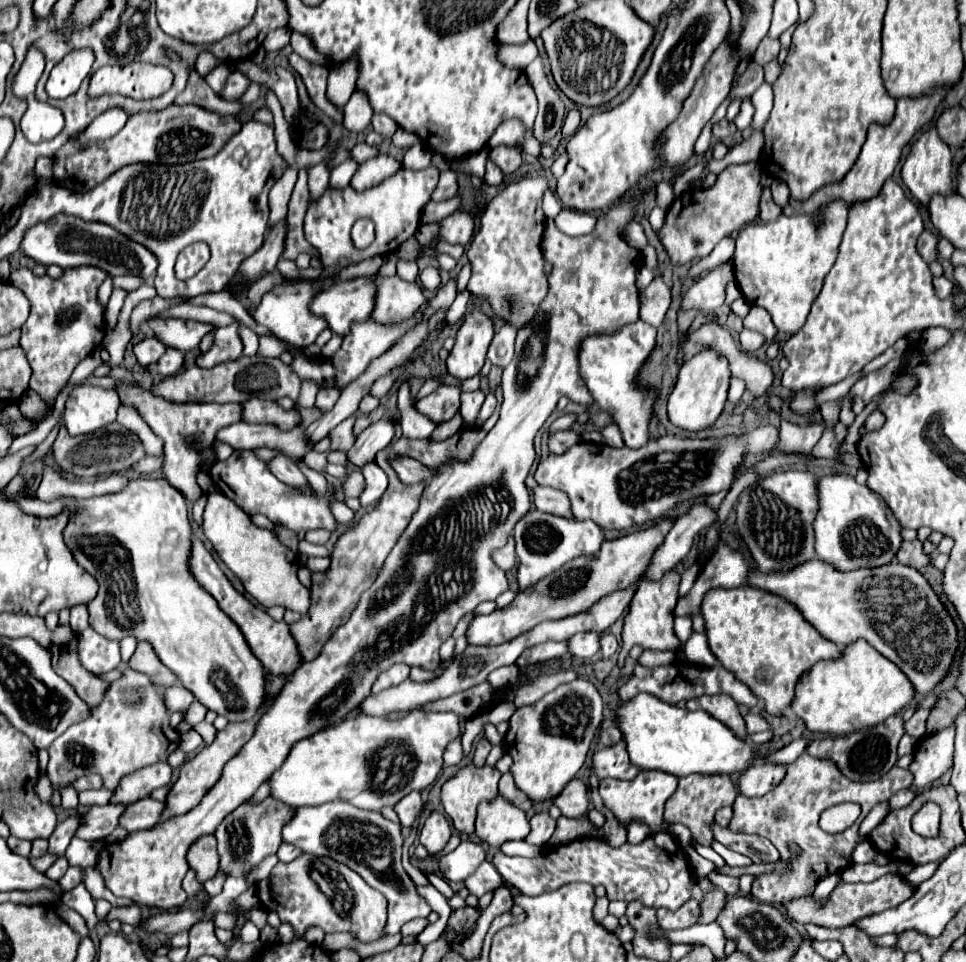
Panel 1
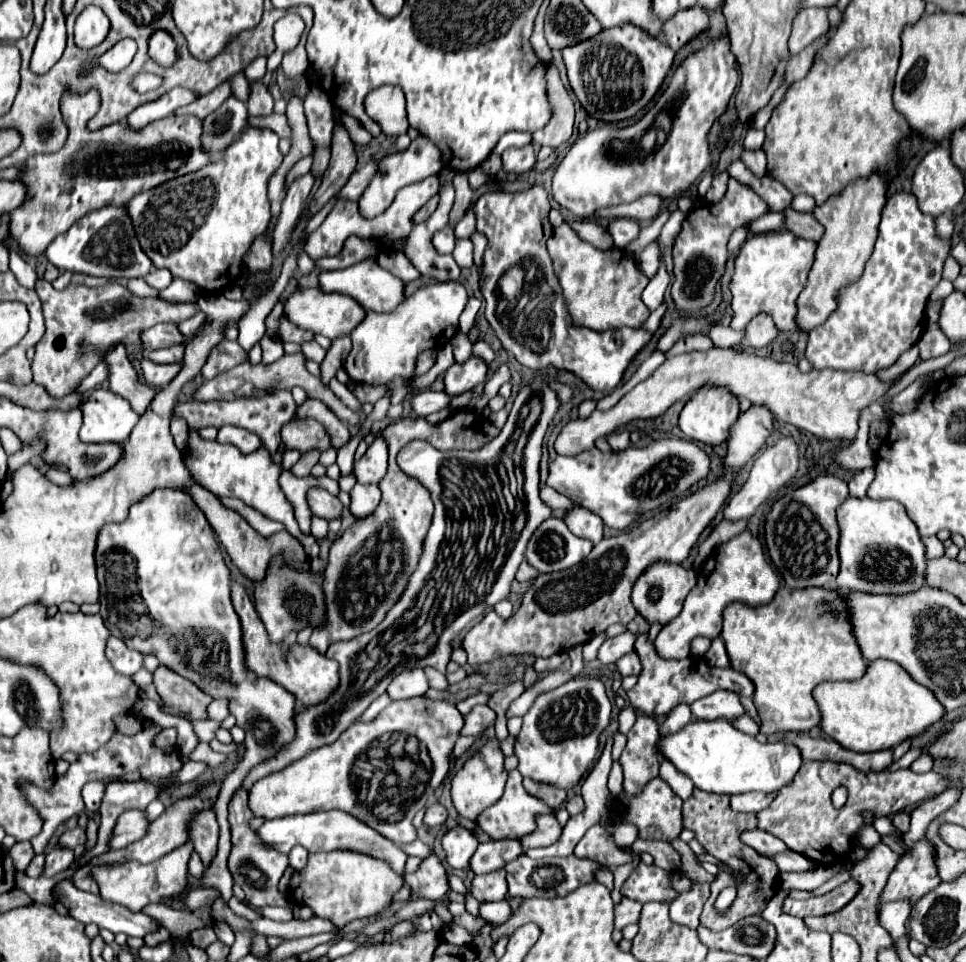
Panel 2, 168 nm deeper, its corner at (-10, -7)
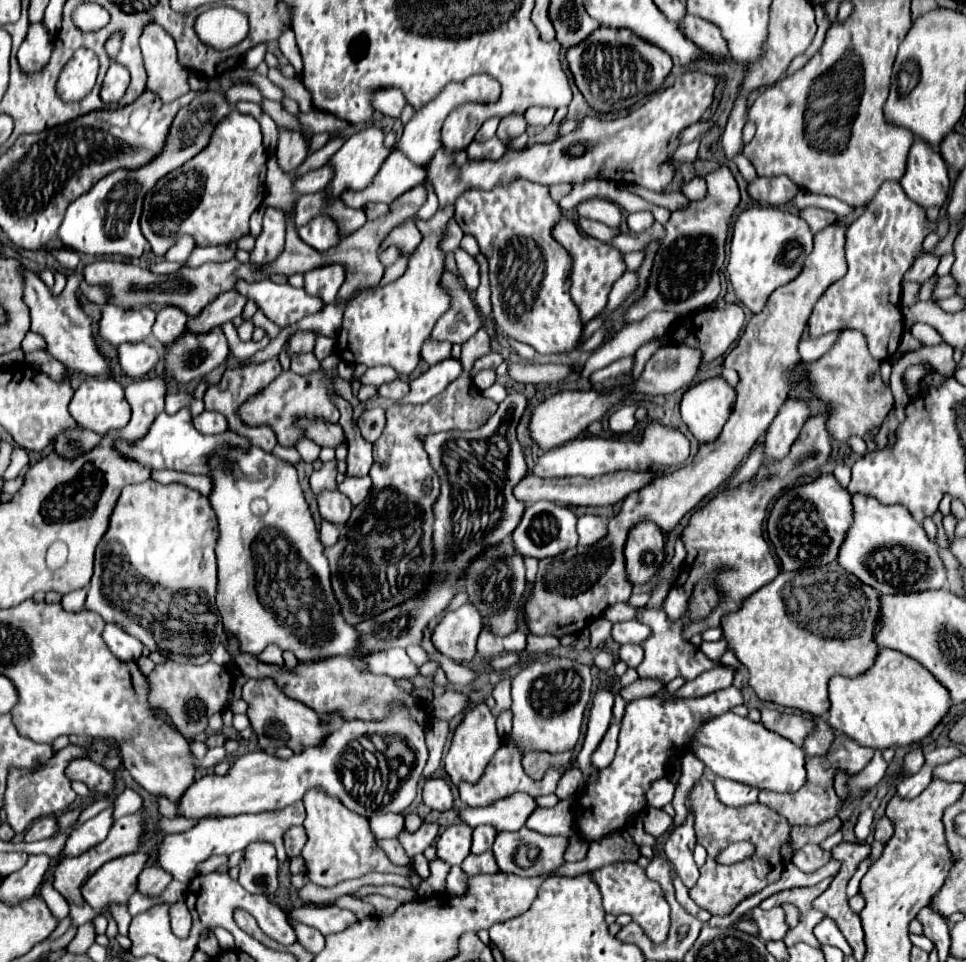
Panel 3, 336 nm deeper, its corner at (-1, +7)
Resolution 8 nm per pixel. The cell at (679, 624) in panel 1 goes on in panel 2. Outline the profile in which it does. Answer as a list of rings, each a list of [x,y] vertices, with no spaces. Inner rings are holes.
[[[697,637],[697,639],[691,643],[691,655],[703,657],[705,651],[709,649],[709,645],[711,645],[711,639],[707,639],[707,637]]]

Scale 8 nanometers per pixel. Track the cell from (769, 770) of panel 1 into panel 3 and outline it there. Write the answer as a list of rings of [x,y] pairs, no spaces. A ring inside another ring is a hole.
[[[718,777],[714,781],[714,789],[716,789],[716,795],[718,799],[724,803],[724,805],[732,805],[732,807],[740,807],[740,805],[748,805],[748,803],[754,803],[758,799],[758,789],[754,787],[748,787],[748,785],[738,785],[736,781],[730,781],[730,779],[722,779]]]

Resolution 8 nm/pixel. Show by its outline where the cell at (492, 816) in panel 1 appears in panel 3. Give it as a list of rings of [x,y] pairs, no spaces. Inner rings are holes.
[[[506,739],[506,743],[500,745],[498,749],[498,755],[494,757],[494,761],[490,761],[482,781],[478,781],[476,785],[470,785],[470,783],[464,783],[460,785],[460,799],[468,805],[468,807],[488,807],[500,799],[506,799],[510,797],[512,793],[518,793],[518,791],[524,791],[524,793],[530,793],[532,797],[540,797],[540,795],[548,795],[548,793],[554,793],[556,791],[556,785],[558,781],[534,781],[530,779],[522,765],[520,765],[520,759],[522,759],[522,753],[518,753],[518,749],[514,749],[514,745],[510,745],[510,739]]]

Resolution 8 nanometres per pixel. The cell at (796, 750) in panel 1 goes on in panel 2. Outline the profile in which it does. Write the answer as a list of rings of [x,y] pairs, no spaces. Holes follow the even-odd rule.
[[[725,719],[691,721],[679,733],[661,737],[657,749],[681,773],[685,773],[695,787],[711,793],[773,793],[787,787],[801,767],[801,753],[791,743],[759,743],[755,737],[741,733]]]

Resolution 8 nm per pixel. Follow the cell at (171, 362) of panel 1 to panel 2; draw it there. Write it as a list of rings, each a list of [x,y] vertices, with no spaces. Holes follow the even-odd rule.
[[[143,359],[141,361],[141,371],[145,377],[147,385],[155,385],[155,387],[165,387],[177,373],[179,373],[181,365],[179,363],[171,363],[171,365],[157,365],[151,363],[151,359]]]

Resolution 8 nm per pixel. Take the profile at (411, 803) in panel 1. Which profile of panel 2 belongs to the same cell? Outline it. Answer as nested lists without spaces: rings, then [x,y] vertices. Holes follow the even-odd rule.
[[[435,803],[433,807],[427,809],[423,821],[425,821],[427,825],[443,825],[443,823],[447,821],[447,809],[445,809],[441,803]]]

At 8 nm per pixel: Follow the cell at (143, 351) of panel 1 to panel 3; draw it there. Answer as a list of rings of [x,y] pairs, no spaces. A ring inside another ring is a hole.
[[[164,307],[158,315],[156,315],[156,323],[152,329],[152,335],[158,339],[160,345],[172,345],[186,329],[186,321],[188,315],[182,313],[176,307]]]

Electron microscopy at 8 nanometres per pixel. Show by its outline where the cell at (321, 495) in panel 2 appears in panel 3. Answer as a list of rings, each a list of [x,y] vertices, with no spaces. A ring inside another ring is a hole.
[[[334,489],[334,491],[320,493],[318,509],[320,509],[320,515],[324,519],[328,519],[332,523],[338,523],[338,525],[344,525],[348,521],[348,517],[350,517],[352,503],[338,489]]]

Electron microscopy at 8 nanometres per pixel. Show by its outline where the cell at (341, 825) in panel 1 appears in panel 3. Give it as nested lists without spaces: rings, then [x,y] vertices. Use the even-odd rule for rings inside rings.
[[[298,801],[280,811],[264,811],[264,813],[256,813],[256,815],[230,815],[230,817],[222,817],[222,819],[202,819],[190,831],[166,837],[160,843],[158,863],[162,869],[172,873],[172,877],[182,881],[184,885],[188,885],[192,881],[194,869],[200,861],[208,859],[210,855],[230,855],[234,851],[244,849],[252,841],[272,843],[276,849],[278,861],[283,863],[288,858],[283,846],[283,835],[292,825],[302,825],[304,815],[306,815],[304,805],[302,805],[302,801]]]

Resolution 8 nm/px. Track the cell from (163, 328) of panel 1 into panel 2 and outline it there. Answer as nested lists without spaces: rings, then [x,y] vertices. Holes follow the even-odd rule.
[[[157,323],[155,327],[145,329],[139,335],[139,341],[143,345],[143,351],[155,351],[155,349],[161,349],[161,347],[171,347],[175,343],[187,341],[187,337],[183,337],[177,331],[175,323]]]

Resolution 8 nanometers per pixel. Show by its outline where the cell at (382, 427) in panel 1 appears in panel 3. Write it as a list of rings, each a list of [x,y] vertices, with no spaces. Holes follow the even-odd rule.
[[[342,417],[339,419],[339,423],[342,426],[345,435],[348,440],[348,459],[356,459],[356,461],[348,461],[348,475],[354,475],[354,477],[362,477],[362,475],[368,475],[372,463],[374,463],[374,457],[372,457],[372,443],[366,441],[362,435],[360,435],[359,429],[354,427],[354,424],[350,421],[342,421]]]

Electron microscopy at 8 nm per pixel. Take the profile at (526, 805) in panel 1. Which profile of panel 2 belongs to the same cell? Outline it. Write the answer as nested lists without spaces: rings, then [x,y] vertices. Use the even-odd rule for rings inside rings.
[[[529,777],[523,779],[523,785],[525,785],[525,789],[527,789],[533,797],[543,799],[543,801],[549,803],[553,809],[559,809],[559,807],[565,803],[565,799],[567,799],[567,791],[565,791],[565,789],[559,789],[559,787],[555,787],[555,785],[537,783],[537,781],[529,779]]]

